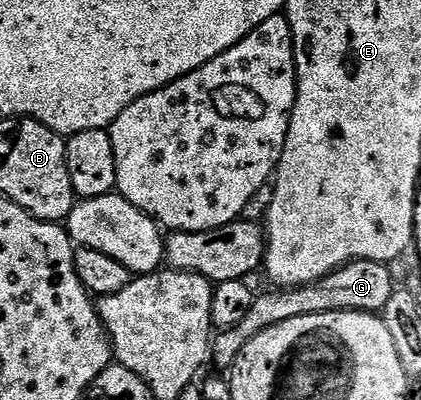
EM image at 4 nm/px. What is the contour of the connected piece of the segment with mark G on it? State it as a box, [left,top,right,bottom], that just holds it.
[212,261,396,370]

